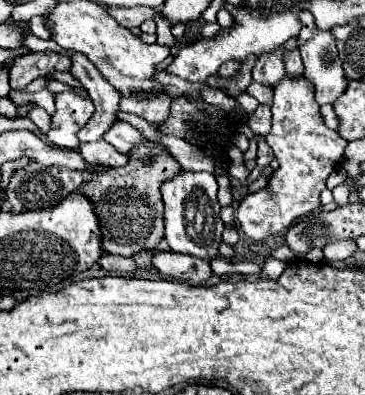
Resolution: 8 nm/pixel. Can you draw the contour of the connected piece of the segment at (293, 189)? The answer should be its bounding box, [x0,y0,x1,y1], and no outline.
[237,77,347,241]

